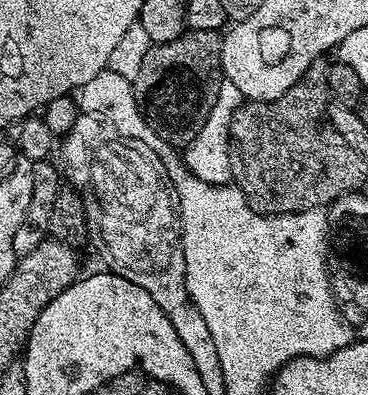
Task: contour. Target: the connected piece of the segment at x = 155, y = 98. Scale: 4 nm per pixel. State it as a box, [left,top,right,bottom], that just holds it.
[132,30,224,150]

